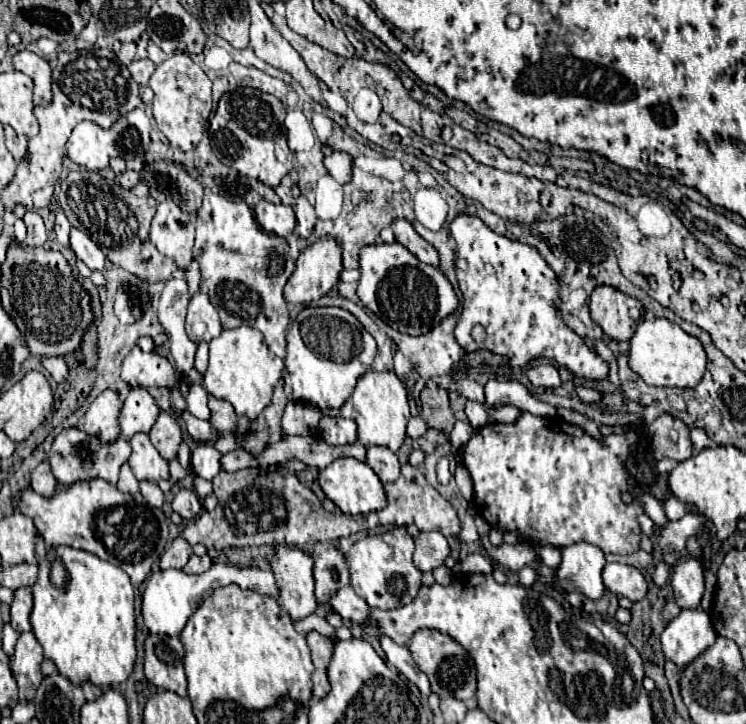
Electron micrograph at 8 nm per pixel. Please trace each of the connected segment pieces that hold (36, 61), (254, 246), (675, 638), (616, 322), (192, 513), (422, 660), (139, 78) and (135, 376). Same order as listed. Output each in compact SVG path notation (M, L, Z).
M23 49L13 55L13 65L17 71L29 75L35 81L35 105L49 105L49 101L53 99L49 63L33 51Z
M205 187L203 207L197 215L193 257L201 265L199 289L209 293L223 329L249 325L265 335L269 347L285 347L289 309L283 297L283 287L295 269L295 263L287 257L285 249L285 239L265 233L245 201L229 201Z
M683 609L679 617L667 623L661 635L665 657L673 661L679 669L685 669L689 661L705 653L705 649L709 649L713 641L715 641L715 629L711 617L703 609L697 611Z
M595 287L591 293L591 319L615 341L629 341L635 331L635 321L629 317L627 295L613 287Z
M179 489L173 497L173 511L177 511L185 521L197 517L201 513L201 501L191 489Z
M419 629L409 643L409 651L417 667L429 677L433 693L437 693L441 699L451 697L451 693L455 699L461 699L461 701L471 701L475 697L475 691L477 691L475 663L471 661L469 653L449 635L443 635L433 629Z
M139 59L139 61L133 61L129 65L129 73L131 73L131 79L139 85L147 85L149 83L149 77L153 75L155 71L155 65L149 61L149 59Z
M133 347L131 353L125 357L123 361L123 369L121 369L121 379L127 381L131 387L171 387L175 383L175 369L169 363L167 357L159 355L159 353L143 353L139 347Z

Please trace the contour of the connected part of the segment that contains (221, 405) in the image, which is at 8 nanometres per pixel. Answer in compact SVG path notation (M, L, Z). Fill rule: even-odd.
M209 397L209 409L211 409L211 419L209 421L219 431L219 435L235 433L235 429L237 429L237 415L235 415L231 403L227 403L223 399Z

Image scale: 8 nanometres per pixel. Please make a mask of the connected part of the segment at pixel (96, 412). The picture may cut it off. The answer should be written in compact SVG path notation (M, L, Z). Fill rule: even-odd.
M111 389L103 391L87 409L85 413L85 431L89 435L99 437L101 443L113 443L121 429L119 429L119 411L121 411L121 401L119 395Z

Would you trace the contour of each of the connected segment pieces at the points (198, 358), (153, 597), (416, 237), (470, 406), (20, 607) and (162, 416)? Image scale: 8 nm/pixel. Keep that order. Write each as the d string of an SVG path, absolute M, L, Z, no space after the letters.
M201 341L201 345L197 345L197 353L195 353L195 369L203 375L207 369L207 343Z
M213 565L209 571L201 575L187 575L181 569L155 569L143 591L143 623L149 629L149 633L159 633L159 635L171 635L177 637L181 629L185 627L187 619L197 611L201 601L209 593L213 593L217 587L237 583L241 589L253 589L257 593L269 595L269 597L279 597L279 589L275 585L275 577L271 571L263 571L257 567L247 567L247 569L237 569L231 565Z
M395 219L393 225L391 225L395 237L397 237L397 243L405 245L413 255L417 255L423 263L429 263L429 265L435 265L439 267L439 257L437 257L437 249L433 249L433 245L429 245L415 229L409 221L405 219Z
M467 401L465 413L467 413L469 423L471 423L475 429L481 429L481 427L485 427L485 425L489 423L489 417L487 417L487 411L485 411L485 405L483 405L483 403Z
M21 587L15 591L15 599L11 603L11 625L17 633L25 633L31 631L31 615L33 609L33 597L31 597L31 589L29 587Z
M161 411L155 425L151 427L149 431L149 437L155 445L155 449L169 461L177 455L177 449L179 449L179 443L183 441L181 437L181 425L175 417L171 417L169 413Z

